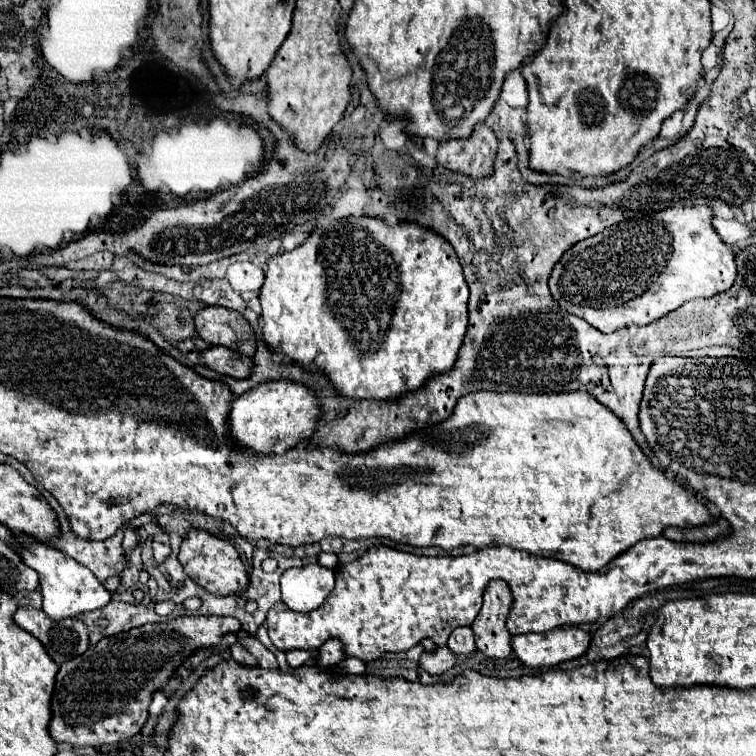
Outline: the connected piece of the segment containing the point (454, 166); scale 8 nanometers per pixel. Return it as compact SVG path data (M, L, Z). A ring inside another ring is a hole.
M477 123L471 137L447 139L439 143L437 161L451 171L461 171L471 177L485 177L493 171L495 153L495 133L485 123Z

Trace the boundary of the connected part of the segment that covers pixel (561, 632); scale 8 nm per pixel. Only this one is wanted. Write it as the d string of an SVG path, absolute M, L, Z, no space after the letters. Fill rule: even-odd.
M557 627L547 633L513 635L511 647L525 667L537 669L583 655L589 647L589 641L591 635L579 627Z

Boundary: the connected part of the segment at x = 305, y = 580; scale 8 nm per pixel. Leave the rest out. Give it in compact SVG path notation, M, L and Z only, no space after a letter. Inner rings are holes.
M319 563L287 569L280 578L283 603L293 611L317 609L327 599L333 583L335 573Z

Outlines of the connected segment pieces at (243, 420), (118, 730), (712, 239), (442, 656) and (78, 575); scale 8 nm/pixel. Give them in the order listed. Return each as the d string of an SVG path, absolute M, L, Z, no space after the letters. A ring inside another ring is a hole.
M291 379L265 381L239 395L239 399L235 397L229 413L231 437L239 447L251 449L255 453L281 455L287 449L311 439L321 413L323 411L317 407L317 395L311 395L311 387Z
M179 617L101 639L83 655L61 665L51 697L51 739L79 749L115 747L135 737L149 717L151 693L163 687L181 661L199 647L213 647L225 633L239 629L241 623L233 617Z
M671 207L641 219L629 219L613 225L595 237L575 243L555 263L549 277L551 297L569 311L585 319L601 333L613 333L629 325L647 325L675 311L685 301L713 297L727 291L737 275L731 249L719 239L711 225L711 207Z
M435 647L433 651L423 651L421 653L419 665L429 675L441 675L455 665L455 655L449 651L449 647Z
M19 535L19 547L15 551L21 555L23 563L33 567L39 573L39 589L43 593L43 611L59 621L65 617L75 617L85 611L95 611L105 607L111 601L111 591L105 589L105 585L81 563L77 563L73 557L65 555L63 551L55 549L49 543L39 543L31 539L29 535Z

